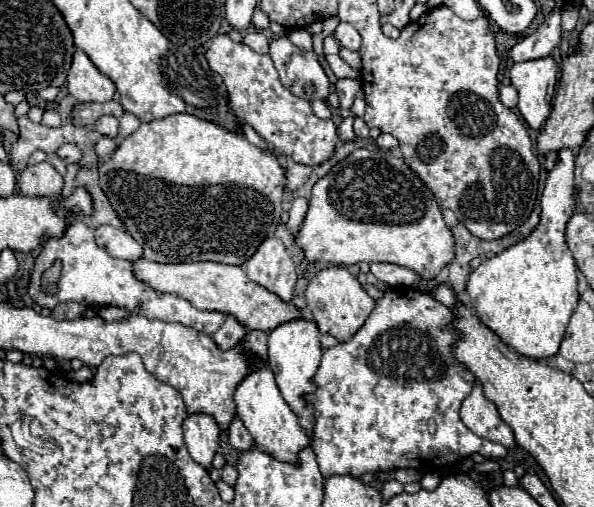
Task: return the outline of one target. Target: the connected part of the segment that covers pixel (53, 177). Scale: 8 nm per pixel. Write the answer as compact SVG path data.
M50 162L26 166L20 176L20 192L24 196L46 196L56 198L62 192L62 176Z

